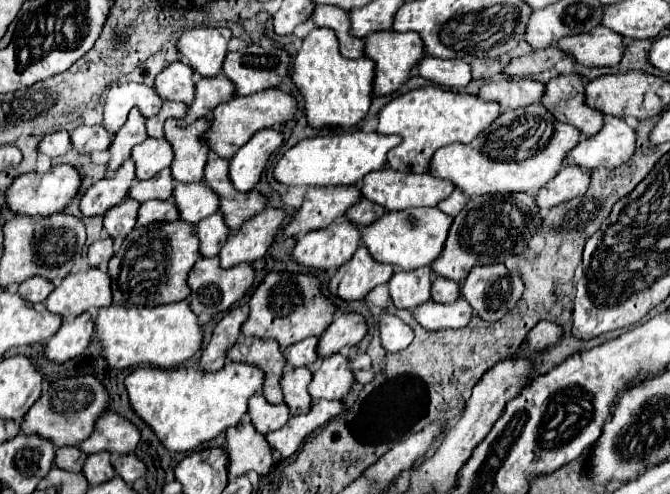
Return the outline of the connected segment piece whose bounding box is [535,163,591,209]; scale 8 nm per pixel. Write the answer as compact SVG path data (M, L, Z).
M573 163L563 165L563 169L535 193L539 209L555 207L559 203L565 203L577 195L583 195L589 187L591 173L581 171L581 167L573 167Z

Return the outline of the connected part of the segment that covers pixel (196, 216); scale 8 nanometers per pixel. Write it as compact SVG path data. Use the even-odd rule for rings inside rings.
M175 183L173 199L181 211L181 219L197 225L201 219L217 213L217 195L205 183Z

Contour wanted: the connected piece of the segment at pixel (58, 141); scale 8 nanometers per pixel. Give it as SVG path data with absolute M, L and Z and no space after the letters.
M57 131L57 133L51 133L51 135L45 135L41 145L39 145L39 151L49 155L49 157L59 157L59 155L65 155L67 151L71 149L71 143L69 143L69 133L67 131Z

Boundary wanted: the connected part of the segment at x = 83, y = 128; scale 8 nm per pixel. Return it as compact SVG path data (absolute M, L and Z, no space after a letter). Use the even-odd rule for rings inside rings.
M79 125L71 131L71 143L79 153L107 149L111 139L113 137L109 135L109 131L105 131L105 127L101 125Z

